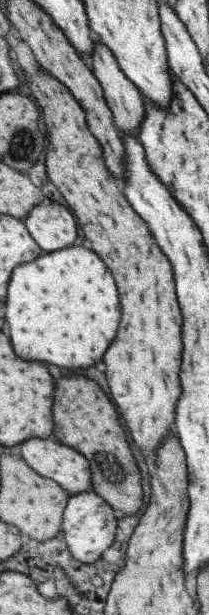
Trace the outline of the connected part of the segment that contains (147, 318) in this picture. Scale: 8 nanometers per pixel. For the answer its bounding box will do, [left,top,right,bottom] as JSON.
[24,68,181,454]

